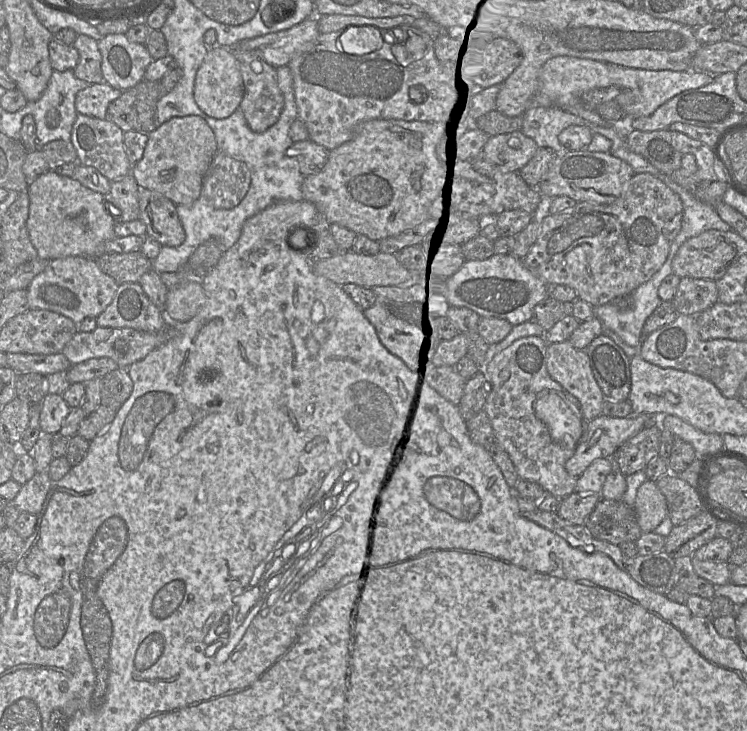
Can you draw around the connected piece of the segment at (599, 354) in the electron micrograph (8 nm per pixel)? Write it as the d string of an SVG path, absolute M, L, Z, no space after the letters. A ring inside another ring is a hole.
M597 336L585 349L605 399L627 401L631 390L630 361L608 336Z

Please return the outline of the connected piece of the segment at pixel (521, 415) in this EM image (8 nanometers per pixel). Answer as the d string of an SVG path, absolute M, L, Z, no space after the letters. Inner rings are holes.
M529 336L517 339L497 353L483 368L490 383L490 392L483 410L492 425L495 442L508 453L520 479L536 482L547 494L563 499L575 492L578 477L569 475L566 463L573 456L585 431L585 425L589 421L583 418L579 401L569 395L549 375L547 347L548 343L542 336Z

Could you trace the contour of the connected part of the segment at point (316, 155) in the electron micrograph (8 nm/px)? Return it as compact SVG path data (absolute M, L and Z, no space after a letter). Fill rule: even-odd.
M310 139L293 142L285 151L286 156L295 156L304 176L316 174L325 165L329 150Z

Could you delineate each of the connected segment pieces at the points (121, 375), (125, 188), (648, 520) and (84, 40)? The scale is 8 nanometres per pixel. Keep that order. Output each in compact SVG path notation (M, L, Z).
M117 368L101 378L101 404L118 410L129 398L133 382L126 368Z
M130 173L110 183L110 190L103 195L103 200L107 213L109 210L106 204L111 204L120 211L115 222L139 219L138 188L138 184Z
M647 479L637 490L633 506L642 533L654 532L668 516L668 504L656 482Z
M77 35L73 44L79 53L79 61L72 70L74 75L89 84L103 82L101 73L101 54L98 48L98 41L87 35Z

